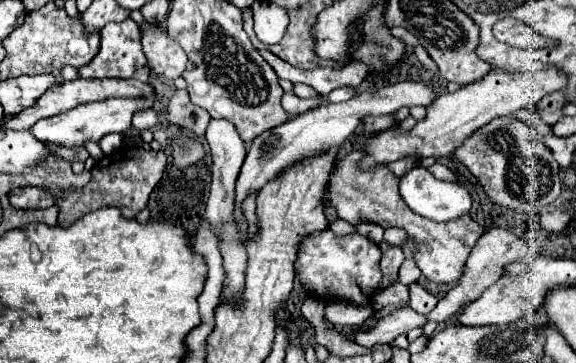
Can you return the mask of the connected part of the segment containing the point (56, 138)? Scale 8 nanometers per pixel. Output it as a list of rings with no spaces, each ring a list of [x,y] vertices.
[[[110,99],[98,103],[78,105],[66,113],[54,115],[50,119],[42,119],[30,127],[30,133],[42,143],[54,143],[58,147],[84,147],[86,141],[100,141],[108,133],[126,133],[132,127],[132,115],[138,109],[152,107],[152,101],[126,101],[126,99]]]

